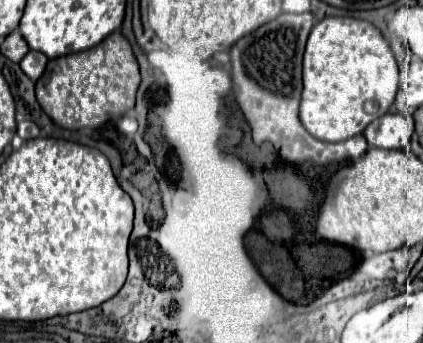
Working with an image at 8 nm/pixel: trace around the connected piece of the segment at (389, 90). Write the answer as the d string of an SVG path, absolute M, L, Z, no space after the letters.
M332 16L320 20L312 28L304 52L304 90L300 102L300 120L312 136L324 142L340 142L362 134L374 118L380 118L388 112L396 98L396 90L398 64L390 44L374 24L350 16Z

